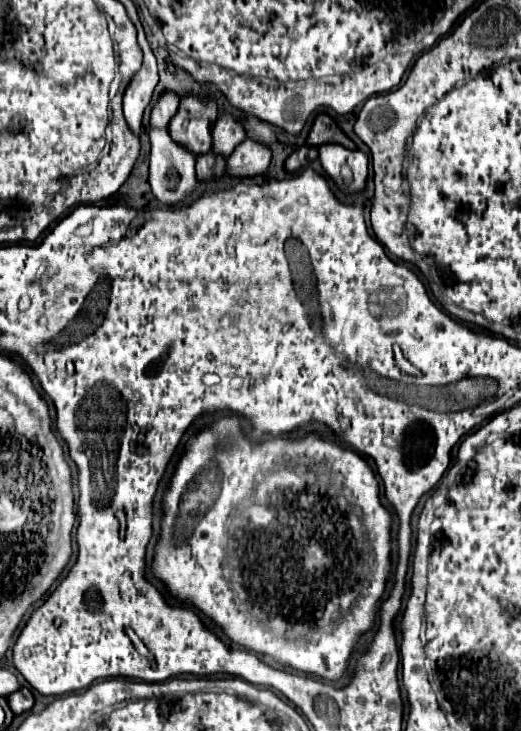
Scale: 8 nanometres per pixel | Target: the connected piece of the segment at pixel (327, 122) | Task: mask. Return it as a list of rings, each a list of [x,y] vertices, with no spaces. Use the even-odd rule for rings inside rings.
[[[319,114],[313,122],[313,128],[309,132],[307,144],[311,146],[323,146],[323,144],[341,144],[349,150],[355,150],[355,144],[339,130],[339,126],[333,122],[331,116]]]

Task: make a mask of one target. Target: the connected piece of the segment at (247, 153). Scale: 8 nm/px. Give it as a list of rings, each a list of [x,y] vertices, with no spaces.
[[[247,138],[227,158],[227,174],[231,178],[253,178],[263,174],[269,162],[271,162],[269,148]]]

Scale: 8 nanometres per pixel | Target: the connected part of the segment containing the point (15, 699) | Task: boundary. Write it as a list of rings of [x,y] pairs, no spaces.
[[[21,688],[21,690],[13,692],[7,700],[9,700],[9,706],[11,706],[11,710],[15,714],[29,712],[33,708],[33,704],[35,704],[35,698],[33,698],[33,694],[31,694],[29,688]]]

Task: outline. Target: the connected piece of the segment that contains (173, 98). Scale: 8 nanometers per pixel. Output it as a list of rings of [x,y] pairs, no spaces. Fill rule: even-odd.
[[[173,92],[161,94],[157,106],[151,112],[151,128],[167,128],[169,120],[177,114],[179,108],[179,96]]]

